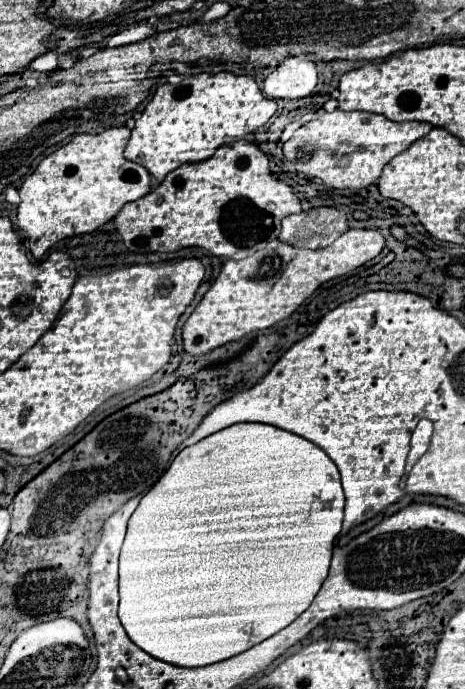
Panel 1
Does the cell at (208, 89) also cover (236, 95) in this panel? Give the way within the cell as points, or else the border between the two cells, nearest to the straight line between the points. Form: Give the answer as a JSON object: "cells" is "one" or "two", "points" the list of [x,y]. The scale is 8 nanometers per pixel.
{"cells":"one","points":[[221,90]]}

